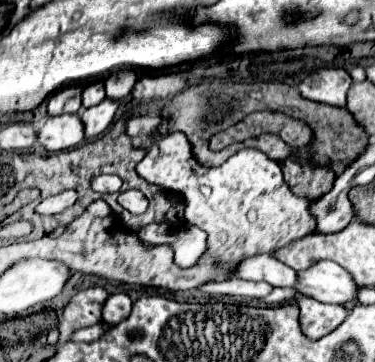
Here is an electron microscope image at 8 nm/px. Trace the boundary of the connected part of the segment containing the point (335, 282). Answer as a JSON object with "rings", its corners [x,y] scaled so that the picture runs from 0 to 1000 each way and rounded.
{"rings":[[[851,718],[808,751],[792,751],[787,796],[851,834],[925,840],[952,818],[952,790],[920,740],[888,718]]]}

